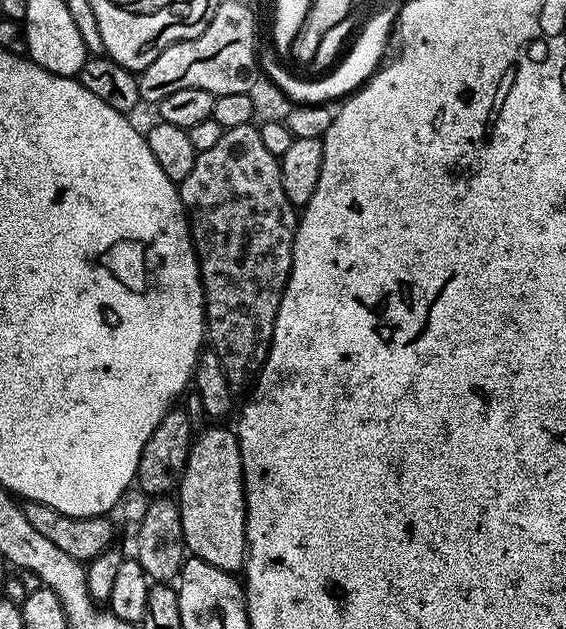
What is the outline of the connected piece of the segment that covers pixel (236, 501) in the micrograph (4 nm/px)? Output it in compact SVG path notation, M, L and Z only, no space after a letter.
M210 425L207 431L193 436L190 452L186 458L186 468L182 480L176 488L176 502L179 509L180 524L183 526L185 550L191 556L203 559L220 570L238 573L246 561L246 485L242 454L238 436L233 430L220 425Z

